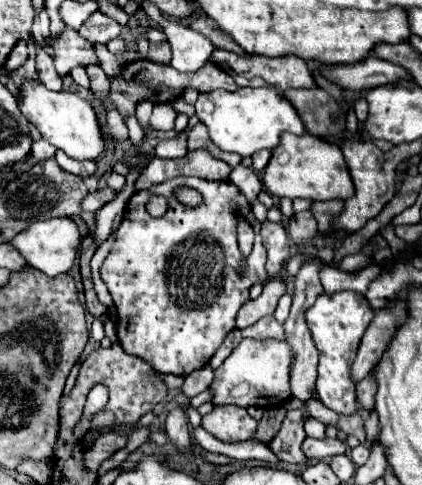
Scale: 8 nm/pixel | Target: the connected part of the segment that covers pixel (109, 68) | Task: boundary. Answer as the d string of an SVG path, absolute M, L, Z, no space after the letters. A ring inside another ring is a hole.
M94 44L94 52L98 56L100 66L108 78L122 75L124 64L120 63L115 55L109 52L106 45Z

